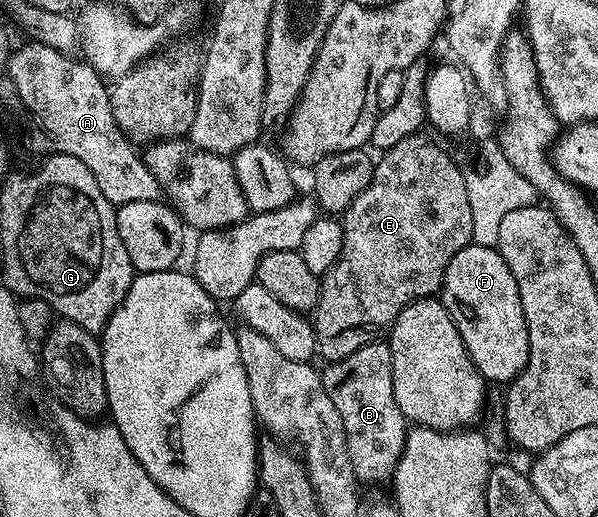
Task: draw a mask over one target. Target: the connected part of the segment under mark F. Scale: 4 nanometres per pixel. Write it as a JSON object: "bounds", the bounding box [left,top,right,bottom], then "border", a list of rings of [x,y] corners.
{"bounds":[442,244,530,386],"border":[[[467,244],[454,258],[450,258],[450,266],[446,266],[442,299],[450,318],[454,318],[454,326],[458,326],[458,334],[462,334],[462,342],[468,351],[468,357],[474,362],[476,369],[485,381],[501,386],[507,385],[528,364],[530,358],[530,334],[526,330],[526,314],[522,312],[522,298],[518,294],[518,282],[514,282],[514,274],[510,274],[510,266],[495,248]]]}

